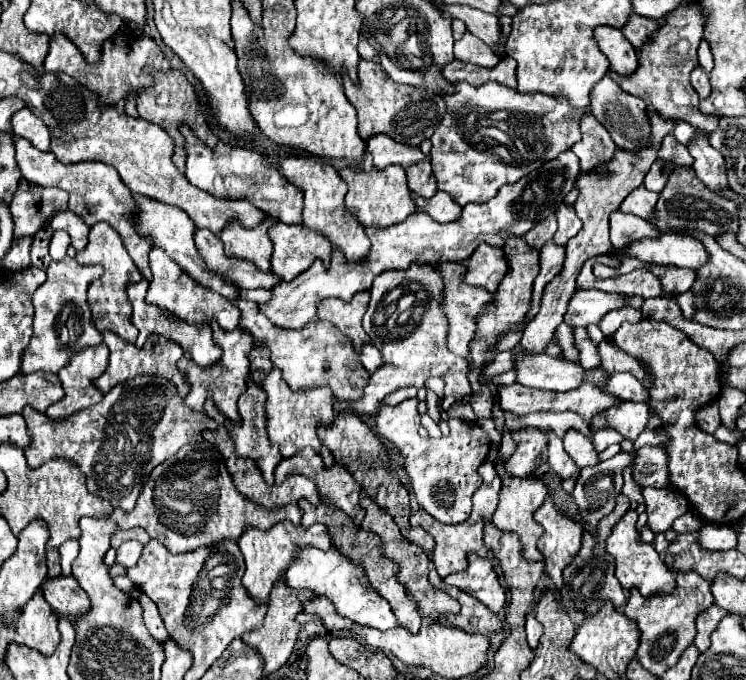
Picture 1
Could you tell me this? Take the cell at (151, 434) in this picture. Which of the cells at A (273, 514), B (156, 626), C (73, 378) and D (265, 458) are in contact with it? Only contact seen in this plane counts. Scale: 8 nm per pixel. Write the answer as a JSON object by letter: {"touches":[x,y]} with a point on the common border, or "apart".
{"A":{"touches":[150,474]},"B":"apart","C":{"touches":[73,412]},"D":{"touches":[211,417]}}

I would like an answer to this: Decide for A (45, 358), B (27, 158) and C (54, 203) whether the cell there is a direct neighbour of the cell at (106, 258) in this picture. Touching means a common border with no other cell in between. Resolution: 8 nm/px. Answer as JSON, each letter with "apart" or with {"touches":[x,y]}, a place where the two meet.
{"A":{"touches":[88,289]},"B":{"touches":[123,244]},"C":"apart"}

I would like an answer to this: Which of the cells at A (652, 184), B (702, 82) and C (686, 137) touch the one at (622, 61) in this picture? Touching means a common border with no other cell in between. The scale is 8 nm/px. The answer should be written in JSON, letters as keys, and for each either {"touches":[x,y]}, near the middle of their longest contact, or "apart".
{"A":"apart","B":"apart","C":"apart"}

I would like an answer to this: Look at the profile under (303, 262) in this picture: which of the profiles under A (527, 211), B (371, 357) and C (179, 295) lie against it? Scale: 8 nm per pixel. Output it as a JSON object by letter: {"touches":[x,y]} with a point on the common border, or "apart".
{"A":{"touches":[310,266]},"B":"apart","C":"apart"}

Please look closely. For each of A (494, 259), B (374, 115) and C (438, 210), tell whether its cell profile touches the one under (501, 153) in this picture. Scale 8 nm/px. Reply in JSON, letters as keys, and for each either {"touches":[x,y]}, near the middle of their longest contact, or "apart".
{"A":"apart","B":{"touches":[442,117]},"C":{"touches":[451,197]}}

